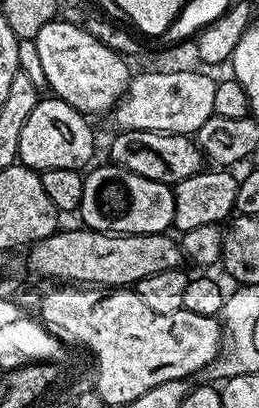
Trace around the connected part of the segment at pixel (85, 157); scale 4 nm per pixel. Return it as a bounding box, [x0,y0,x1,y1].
[18,96,96,171]

